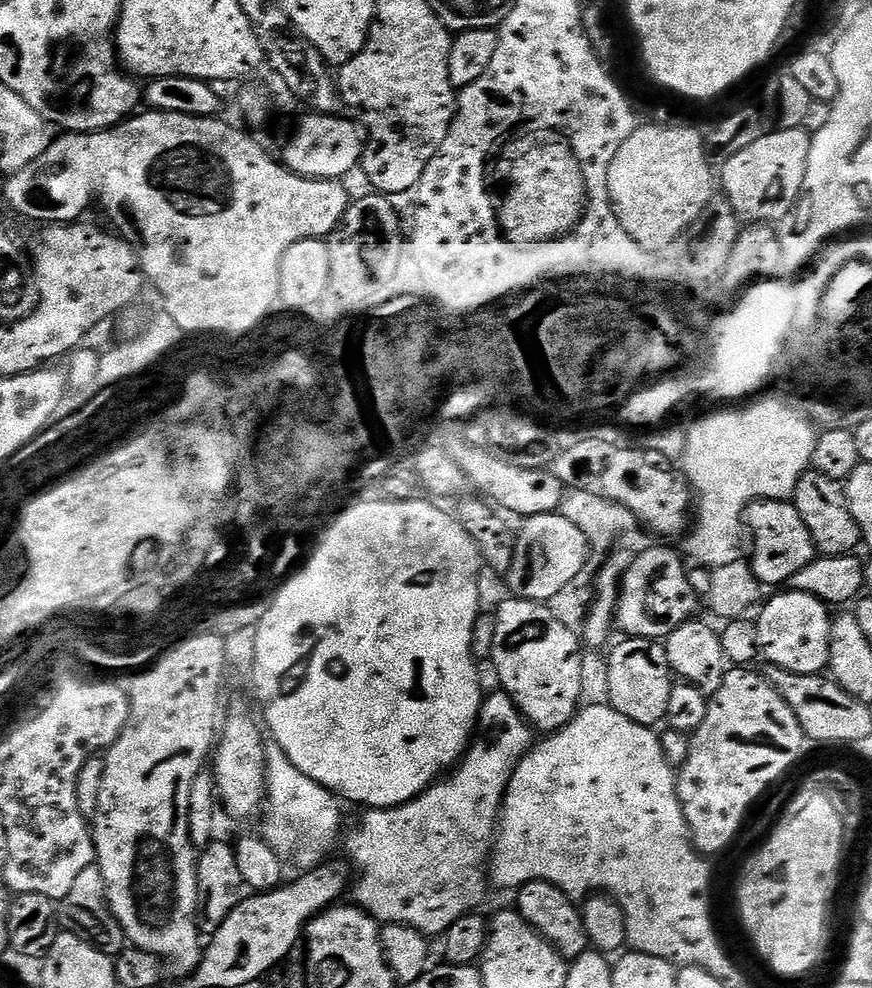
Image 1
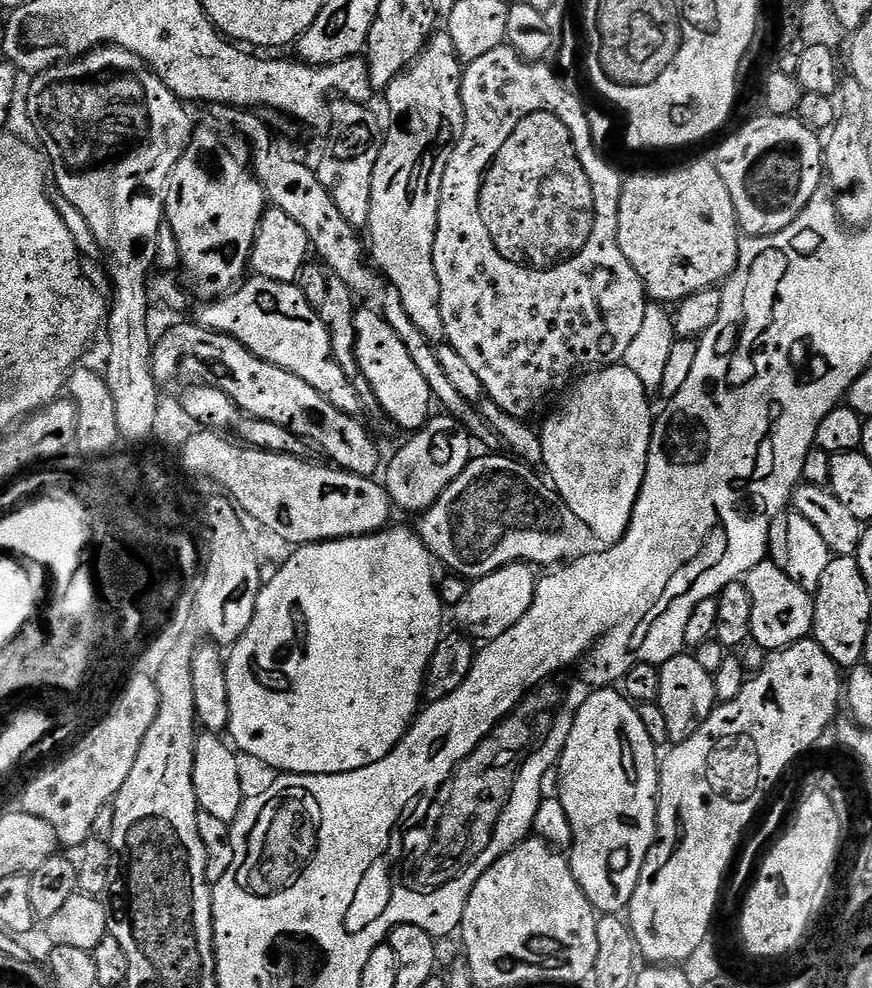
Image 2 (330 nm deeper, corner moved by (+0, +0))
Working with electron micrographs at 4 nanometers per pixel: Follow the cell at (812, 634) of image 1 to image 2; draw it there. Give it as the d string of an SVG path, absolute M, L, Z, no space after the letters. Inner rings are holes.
M769 559L749 569L743 577L745 590L749 592L750 606L749 630L751 639L756 639L760 648L779 650L788 648L805 639L812 630L813 597L803 584L796 584Z

